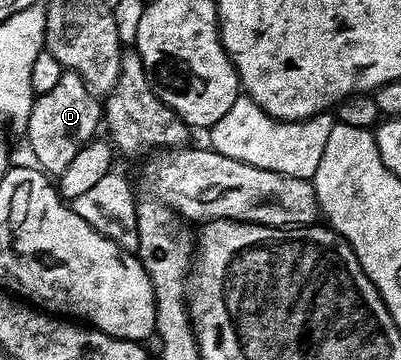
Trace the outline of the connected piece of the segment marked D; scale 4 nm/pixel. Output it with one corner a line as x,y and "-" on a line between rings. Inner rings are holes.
63,71
57,86
49,94
35,97
31,113
27,119
25,139
35,155
34,163
42,168
48,177
57,178
77,158
77,154
90,144
95,132
101,128
105,108
87,83
76,72
-
95,132
95,133
94,133

